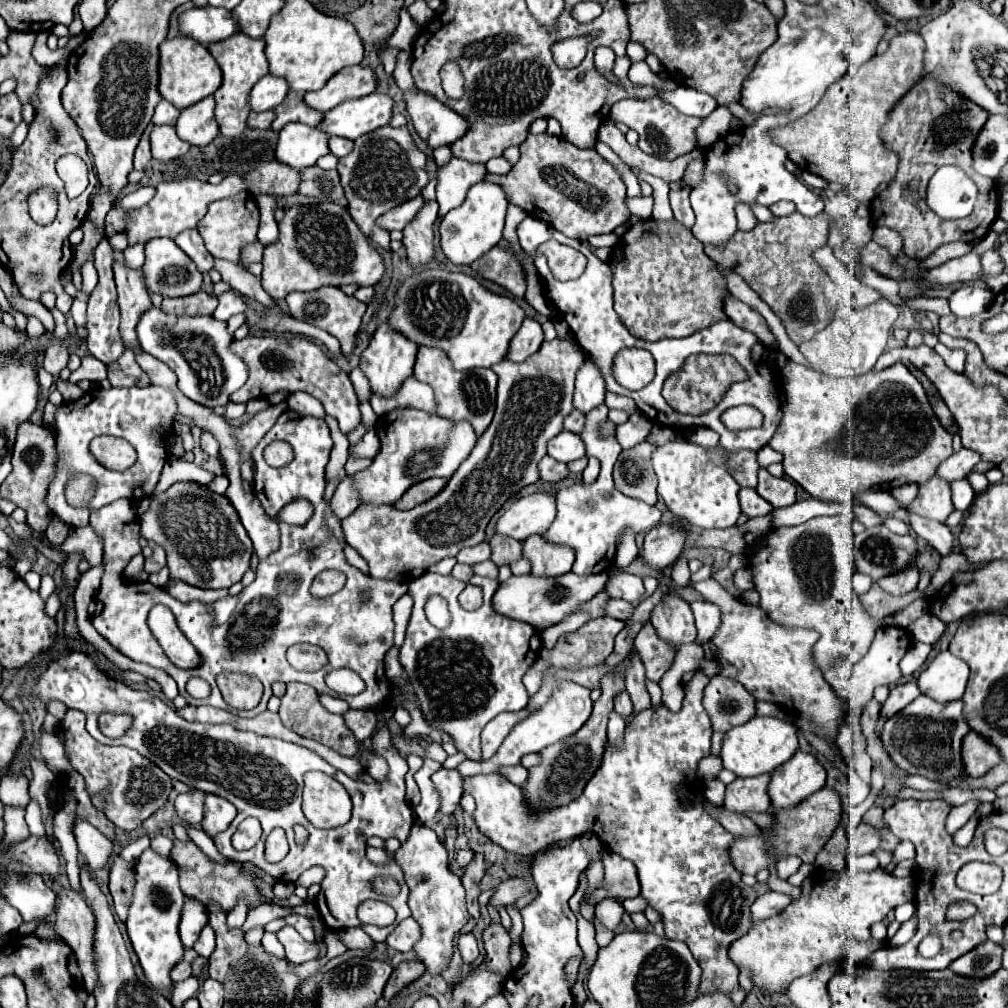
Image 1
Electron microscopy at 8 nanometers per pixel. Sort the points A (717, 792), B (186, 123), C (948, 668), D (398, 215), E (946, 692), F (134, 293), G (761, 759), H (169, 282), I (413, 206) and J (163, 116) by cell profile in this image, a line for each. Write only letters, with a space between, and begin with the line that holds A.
A
B
C E
D I
F
G
H
J

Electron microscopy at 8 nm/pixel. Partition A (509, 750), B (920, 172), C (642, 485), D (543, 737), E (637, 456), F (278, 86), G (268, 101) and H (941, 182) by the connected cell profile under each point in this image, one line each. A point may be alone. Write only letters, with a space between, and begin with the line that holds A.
A D
B
C E
F G
H

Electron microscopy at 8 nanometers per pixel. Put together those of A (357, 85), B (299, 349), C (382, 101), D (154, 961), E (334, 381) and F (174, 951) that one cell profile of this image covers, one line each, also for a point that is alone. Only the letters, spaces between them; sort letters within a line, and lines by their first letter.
A
B E
C
D F

